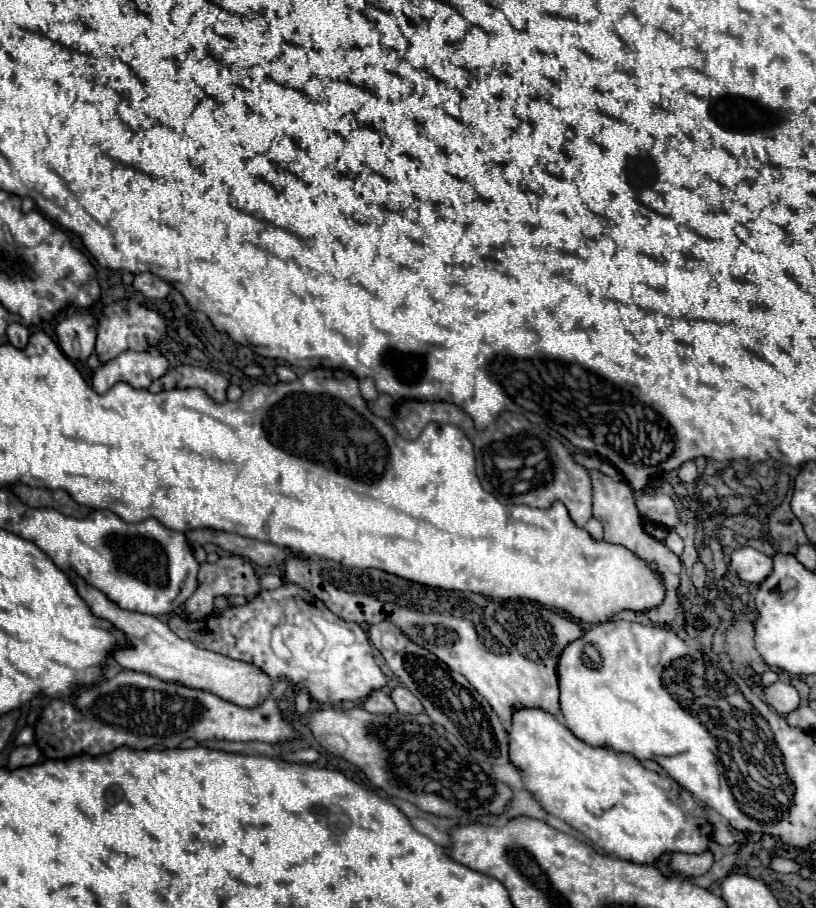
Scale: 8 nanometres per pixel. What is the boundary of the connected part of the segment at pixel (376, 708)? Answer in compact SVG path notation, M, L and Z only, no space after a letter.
M384 691L370 693L370 697L364 701L364 709L368 709L370 713L396 713L396 705Z

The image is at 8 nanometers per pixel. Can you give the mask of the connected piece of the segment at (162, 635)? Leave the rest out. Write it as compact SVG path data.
M82 577L76 579L76 589L78 589L80 597L90 605L90 609L96 617L114 623L130 639L128 649L114 651L114 659L124 669L142 671L142 673L148 673L162 681L174 681L174 683L180 683L180 685L186 685L192 689L204 689L204 691L218 695L224 701L230 701L230 703L246 707L246 709L254 709L260 705L260 701L270 697L272 679L256 665L246 663L246 661L234 661L220 653L200 649L194 643L180 639L176 633L172 633L172 629L164 621L160 621L154 615L120 609L100 589L88 585Z

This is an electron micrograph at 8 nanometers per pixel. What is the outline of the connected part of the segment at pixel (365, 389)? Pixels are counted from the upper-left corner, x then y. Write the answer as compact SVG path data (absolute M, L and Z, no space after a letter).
M364 379L359 381L359 389L362 397L366 401L375 400L379 394L374 386L374 382L371 379Z

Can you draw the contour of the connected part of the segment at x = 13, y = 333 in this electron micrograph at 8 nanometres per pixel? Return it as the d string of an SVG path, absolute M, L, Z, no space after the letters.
M12 323L12 325L8 327L8 337L10 337L10 345L14 345L16 349L24 349L26 343L28 343L30 333L28 333L26 327L22 327L22 325L18 325L18 323Z

